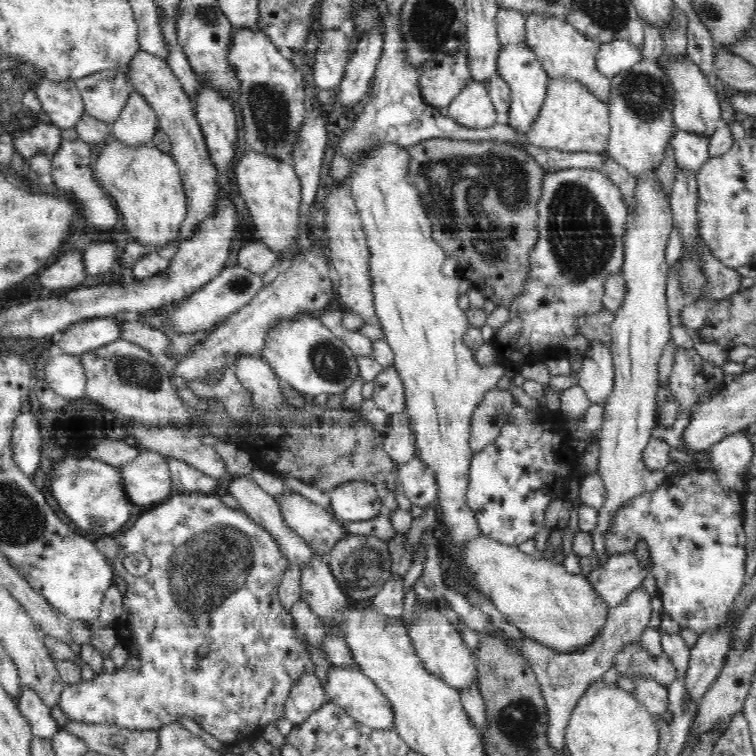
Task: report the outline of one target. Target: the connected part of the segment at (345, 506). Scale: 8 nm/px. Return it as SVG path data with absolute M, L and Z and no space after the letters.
M354 481L329 491L331 507L337 520L364 522L380 516L382 500L376 485L370 481Z

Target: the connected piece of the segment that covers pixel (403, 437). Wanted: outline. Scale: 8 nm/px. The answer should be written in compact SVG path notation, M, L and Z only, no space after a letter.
M406 410L392 413L384 431L384 450L394 462L403 464L416 457L416 433Z

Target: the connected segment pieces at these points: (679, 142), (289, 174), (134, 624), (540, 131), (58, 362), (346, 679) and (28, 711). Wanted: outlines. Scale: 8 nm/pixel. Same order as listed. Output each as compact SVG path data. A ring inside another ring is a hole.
M675 130L673 134L674 152L678 165L684 165L698 172L710 159L708 149L710 136L702 132L689 132L688 130Z
M254 147L244 148L234 166L234 184L248 208L259 238L270 250L283 252L292 248L298 230L297 208L300 202L300 183L293 162L281 160L270 153L259 152Z
M219 491L210 492L180 492L170 499L160 502L158 506L144 511L137 516L133 525L120 534L115 540L119 551L114 560L114 572L116 576L123 577L127 584L126 596L124 596L124 607L122 615L111 627L116 631L117 642L128 650L129 659L122 669L116 669L113 673L102 672L96 675L92 682L81 680L74 686L66 686L59 700L59 708L69 720L77 721L88 725L117 726L128 730L154 730L162 724L170 724L177 721L177 715L183 715L192 719L202 730L212 734L214 738L224 744L233 744L250 741L260 732L260 728L265 727L268 722L278 720L284 716L284 702L288 696L290 685L295 678L304 670L314 672L313 663L310 655L306 651L304 644L299 642L299 630L294 627L291 614L288 614L279 602L278 590L282 586L282 578L286 572L288 553L284 552L282 545L276 540L275 536L268 529L262 528L247 514L239 510L228 508L227 504L221 499ZM134 554L144 554L151 562L150 572L146 576L131 576L124 568L124 560Z
M549 77L545 100L536 120L528 128L528 139L542 148L566 152L603 153L607 150L610 133L607 102L602 101L587 84L570 77Z
M53 352L45 358L41 368L43 380L50 390L67 400L86 394L87 376L82 357Z
M331 667L327 670L326 682L324 682L324 698L327 704L332 704L334 707L340 708L348 717L352 718L356 723L363 724L365 727L370 727L376 730L392 729L393 715L392 709L388 707L388 702L380 694L380 691L355 667L336 668Z
M20 684L19 693L15 696L18 711L30 725L33 736L52 738L59 727L50 717L50 708L46 705L34 688Z

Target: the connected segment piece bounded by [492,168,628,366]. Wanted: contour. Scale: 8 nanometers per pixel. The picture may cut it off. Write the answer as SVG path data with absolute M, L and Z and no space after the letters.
M568 168L554 173L544 173L541 181L541 195L535 206L537 210L536 229L539 233L536 249L531 254L531 279L526 294L516 300L510 308L510 323L500 334L495 334L492 348L496 353L495 364L514 366L532 365L545 361L542 356L548 348L559 346L564 338L575 332L575 318L592 314L603 309L603 282L608 274L618 274L624 258L624 232L627 206L623 192L606 176L596 169Z

